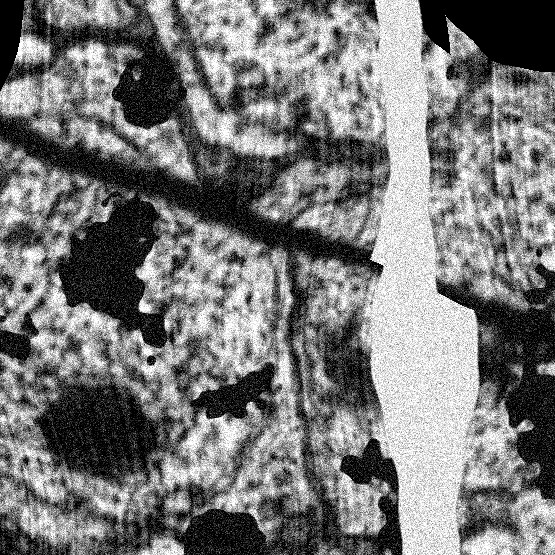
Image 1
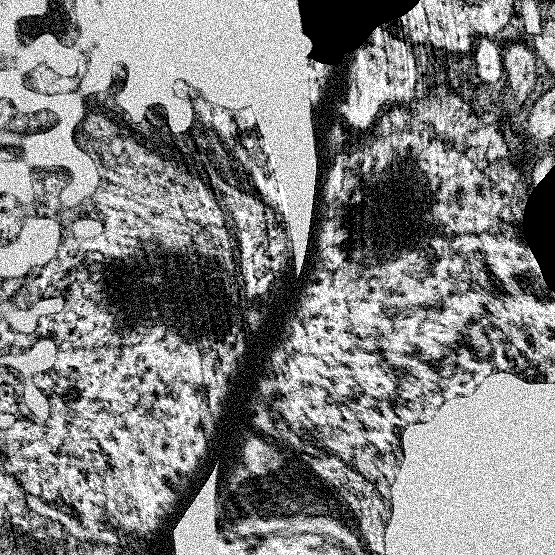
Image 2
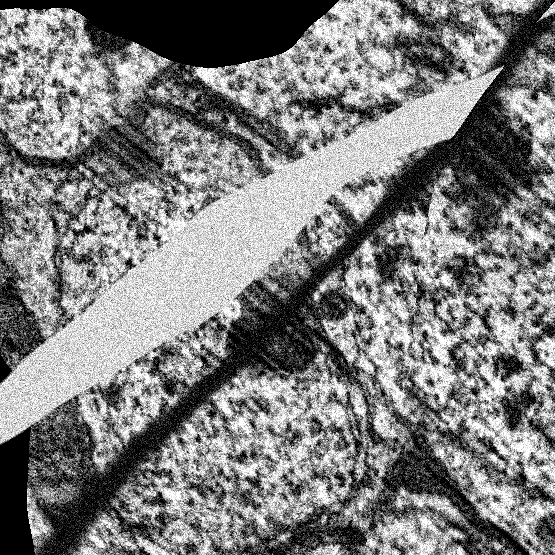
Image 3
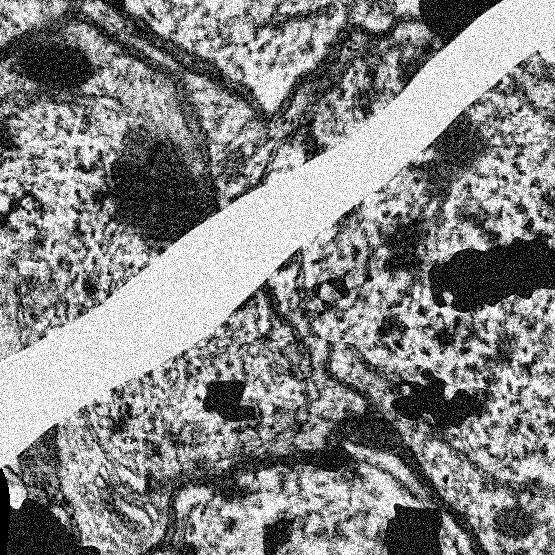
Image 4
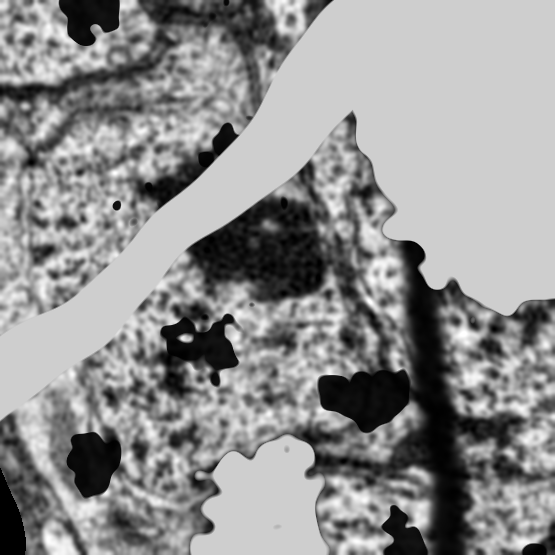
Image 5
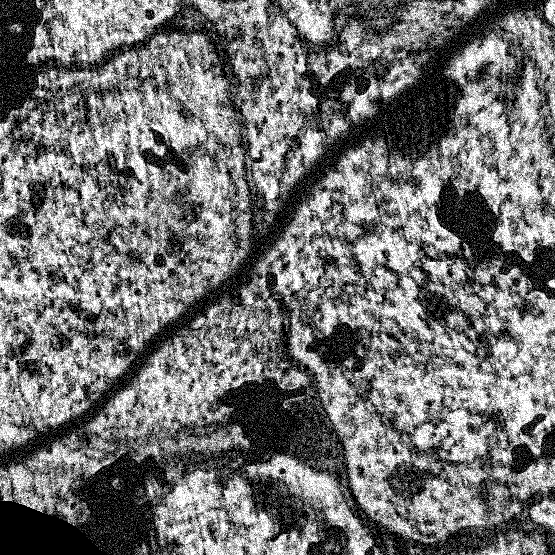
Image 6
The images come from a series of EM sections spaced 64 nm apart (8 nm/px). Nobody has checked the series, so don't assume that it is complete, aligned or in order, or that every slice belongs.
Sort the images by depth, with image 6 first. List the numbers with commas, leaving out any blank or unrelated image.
6, 1, 5, 2, 3, 4

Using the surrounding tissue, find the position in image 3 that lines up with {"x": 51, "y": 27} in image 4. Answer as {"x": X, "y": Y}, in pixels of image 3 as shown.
{"x": 124, "y": 117}

